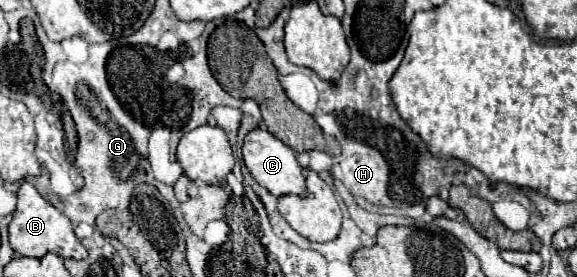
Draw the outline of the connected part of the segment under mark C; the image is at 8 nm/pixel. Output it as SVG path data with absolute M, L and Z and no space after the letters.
M255 128L245 136L245 140L243 140L243 162L245 162L247 170L251 172L251 176L263 188L267 188L271 194L275 194L277 198L283 194L303 196L305 178L301 174L301 166L295 158L295 152L289 146L285 146L279 138L269 134L265 128Z

